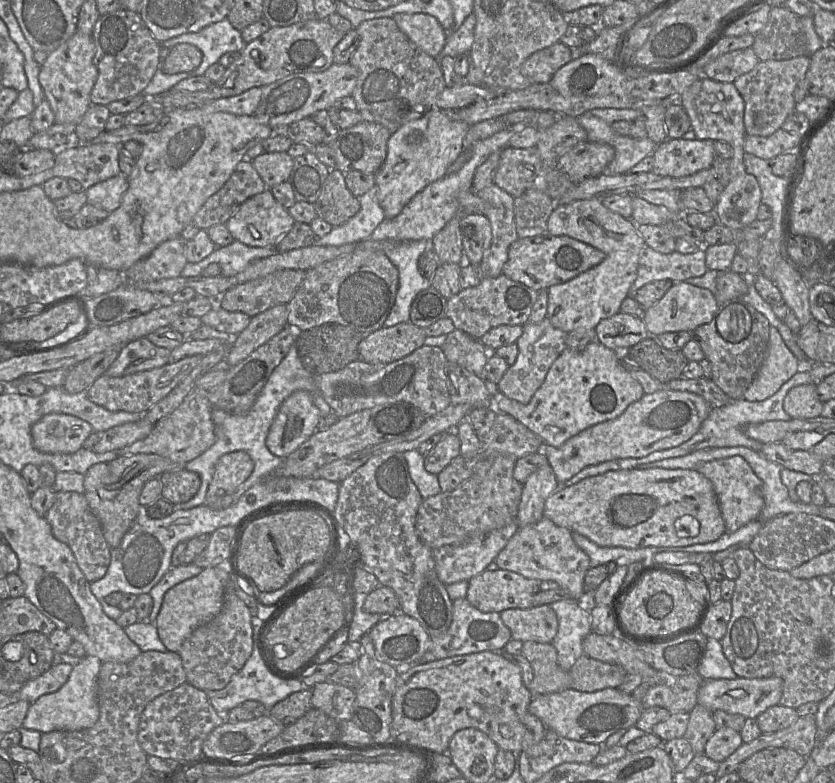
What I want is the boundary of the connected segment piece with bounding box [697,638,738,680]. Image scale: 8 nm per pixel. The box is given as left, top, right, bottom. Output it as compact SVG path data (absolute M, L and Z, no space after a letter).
M708 638L706 651L697 672L704 680L738 677L723 653L721 642L714 638Z

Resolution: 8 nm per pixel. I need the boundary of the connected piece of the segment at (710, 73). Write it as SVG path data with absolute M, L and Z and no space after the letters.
M752 47L723 54L708 63L703 75L718 82L733 83L741 75L751 71L759 62Z

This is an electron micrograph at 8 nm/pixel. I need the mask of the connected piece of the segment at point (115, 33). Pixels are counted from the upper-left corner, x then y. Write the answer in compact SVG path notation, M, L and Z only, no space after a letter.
M125 8L100 15L93 28L92 37L95 43L94 64L98 70L97 80L90 94L91 104L105 105L142 94L160 67L160 46L141 19L138 12Z

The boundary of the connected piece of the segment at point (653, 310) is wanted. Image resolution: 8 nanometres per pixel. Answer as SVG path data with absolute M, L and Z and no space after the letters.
M674 282L656 304L644 310L642 318L649 335L654 337L665 332L693 332L697 327L710 323L718 309L719 303L710 290L687 282Z

